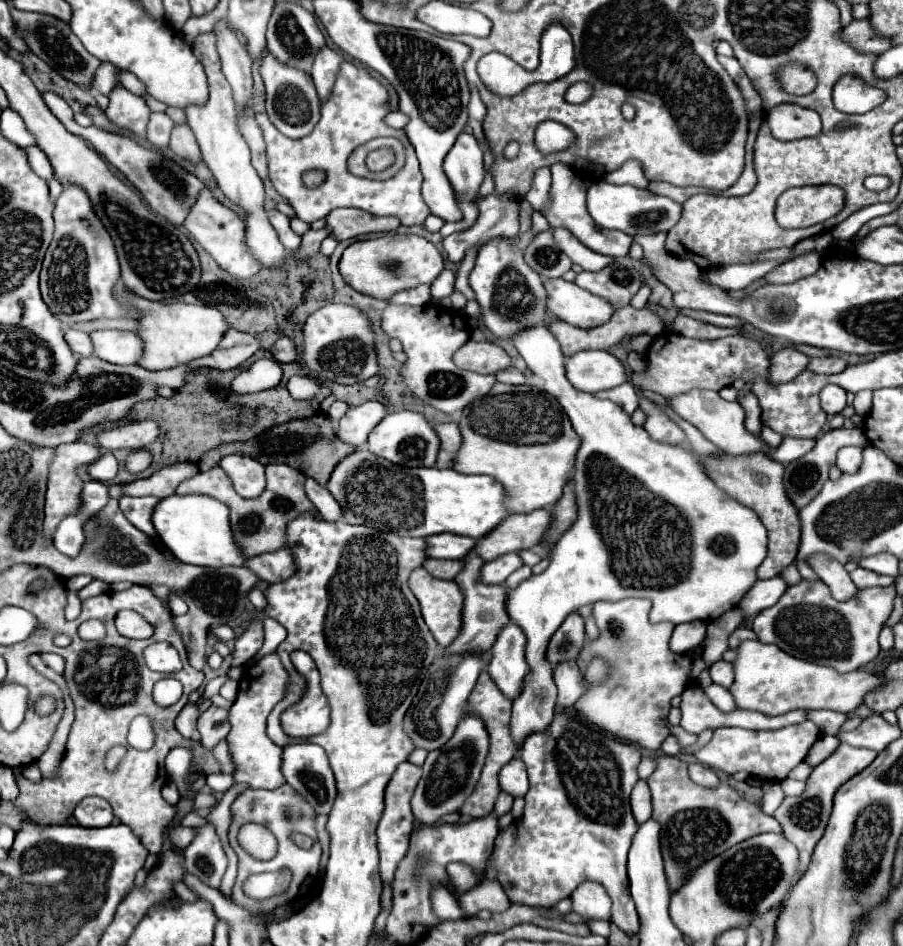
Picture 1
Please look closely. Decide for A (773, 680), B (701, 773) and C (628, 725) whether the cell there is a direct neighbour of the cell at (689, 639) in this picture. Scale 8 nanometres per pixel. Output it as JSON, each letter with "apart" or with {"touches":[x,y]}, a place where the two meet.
{"A":"apart","B":"apart","C":{"touches":[669,644]}}

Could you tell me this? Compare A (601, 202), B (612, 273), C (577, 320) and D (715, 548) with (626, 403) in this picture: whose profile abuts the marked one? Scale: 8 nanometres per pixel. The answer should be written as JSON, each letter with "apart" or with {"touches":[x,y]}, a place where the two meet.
{"A":"apart","B":"apart","C":"apart","D":{"touches":[614,403]}}

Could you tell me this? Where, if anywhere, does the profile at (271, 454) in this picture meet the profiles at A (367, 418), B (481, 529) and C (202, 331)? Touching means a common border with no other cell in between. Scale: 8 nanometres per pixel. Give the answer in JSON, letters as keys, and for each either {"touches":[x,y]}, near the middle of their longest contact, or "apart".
{"A":{"touches":[342,439]},"B":{"touches":[338,464]},"C":"apart"}

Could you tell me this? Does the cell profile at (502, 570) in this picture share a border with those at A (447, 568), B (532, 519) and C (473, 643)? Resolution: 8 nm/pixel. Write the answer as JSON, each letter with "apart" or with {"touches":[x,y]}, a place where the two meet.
{"A":"apart","B":{"touches":[502,556]},"C":{"touches":[483,581]}}

